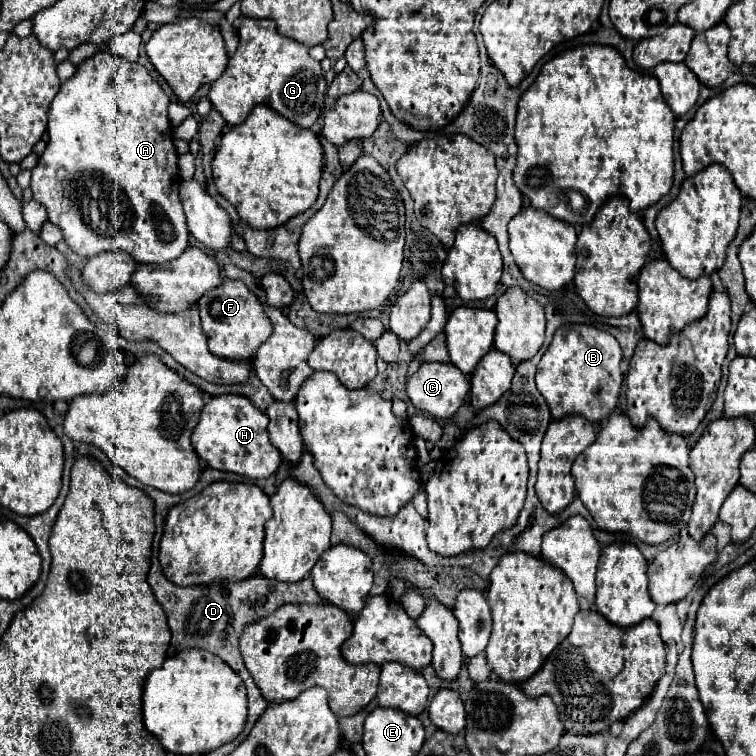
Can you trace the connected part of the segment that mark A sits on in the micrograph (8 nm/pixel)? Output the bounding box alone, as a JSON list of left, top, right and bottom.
[32,50,188,264]

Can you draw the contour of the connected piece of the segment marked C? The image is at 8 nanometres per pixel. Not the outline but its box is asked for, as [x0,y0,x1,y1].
[406,362,470,420]

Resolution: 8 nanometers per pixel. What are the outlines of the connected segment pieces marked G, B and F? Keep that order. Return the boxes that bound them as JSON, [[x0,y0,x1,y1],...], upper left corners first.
[[208,18,326,128],[536,324,624,424],[198,278,272,362]]

